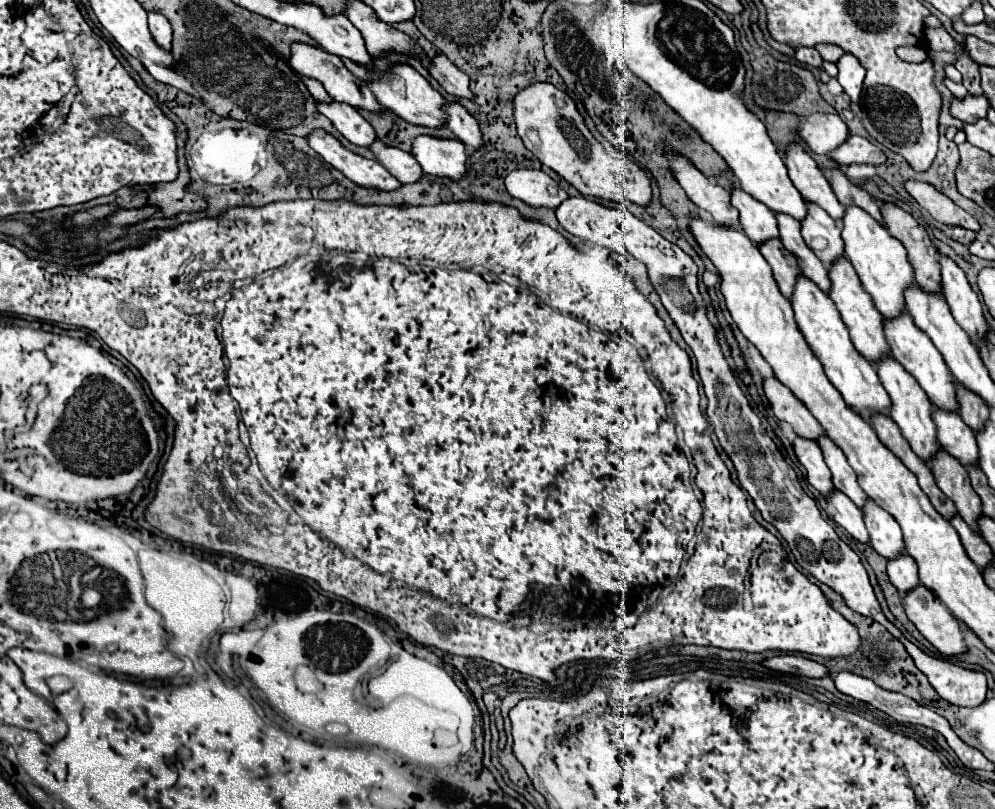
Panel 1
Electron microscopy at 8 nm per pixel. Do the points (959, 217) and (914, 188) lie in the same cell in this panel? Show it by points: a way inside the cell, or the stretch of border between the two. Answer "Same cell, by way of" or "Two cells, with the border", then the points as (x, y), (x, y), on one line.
Same cell, by way of (938, 200)

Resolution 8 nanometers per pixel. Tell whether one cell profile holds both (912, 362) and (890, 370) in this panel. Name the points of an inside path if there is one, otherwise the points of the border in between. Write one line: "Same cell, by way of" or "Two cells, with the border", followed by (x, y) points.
Two cells, with the border (890, 353), (916, 379), (921, 390), (925, 391), (933, 405)

